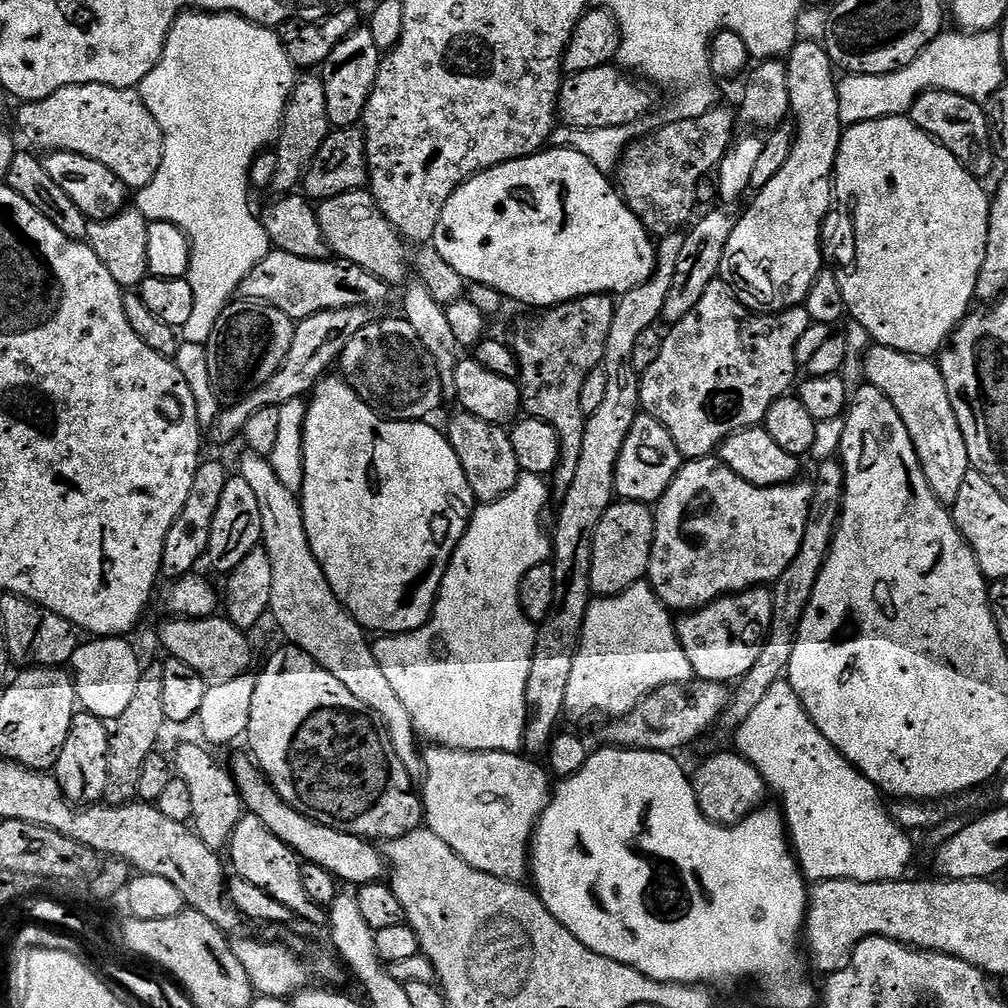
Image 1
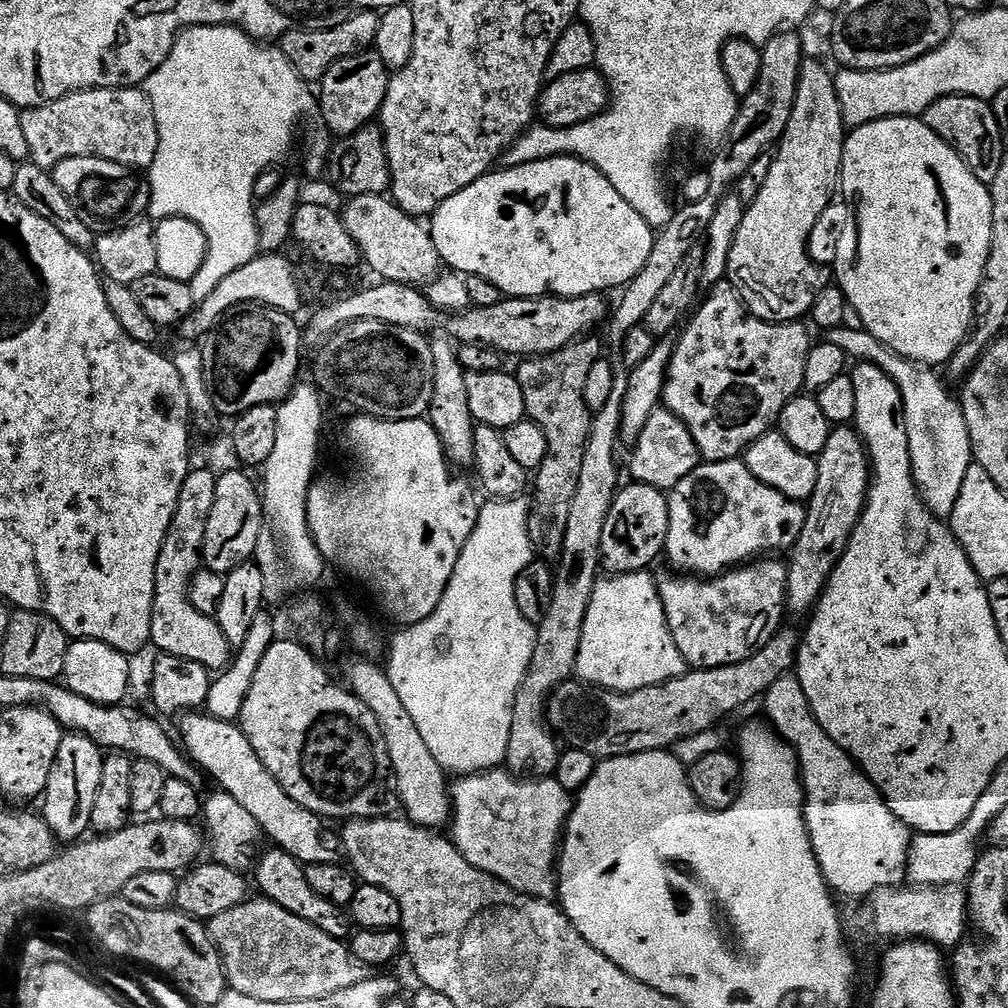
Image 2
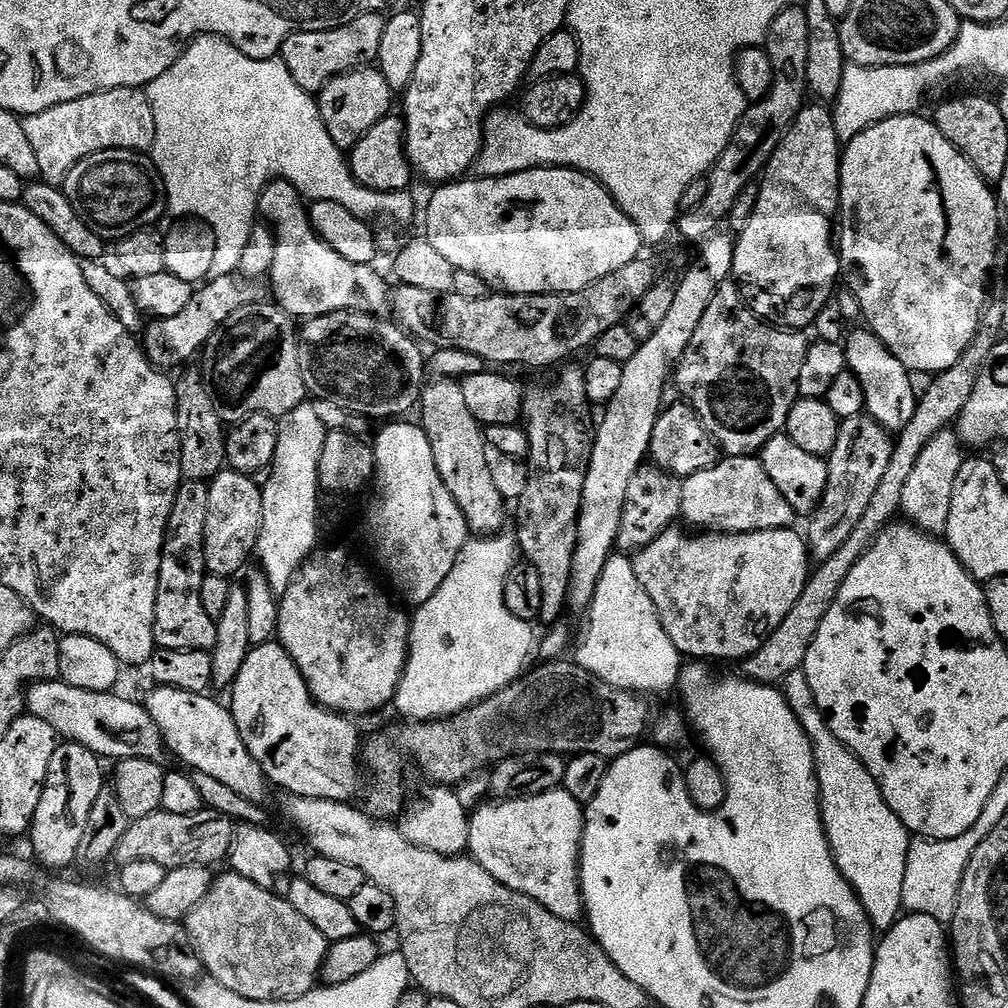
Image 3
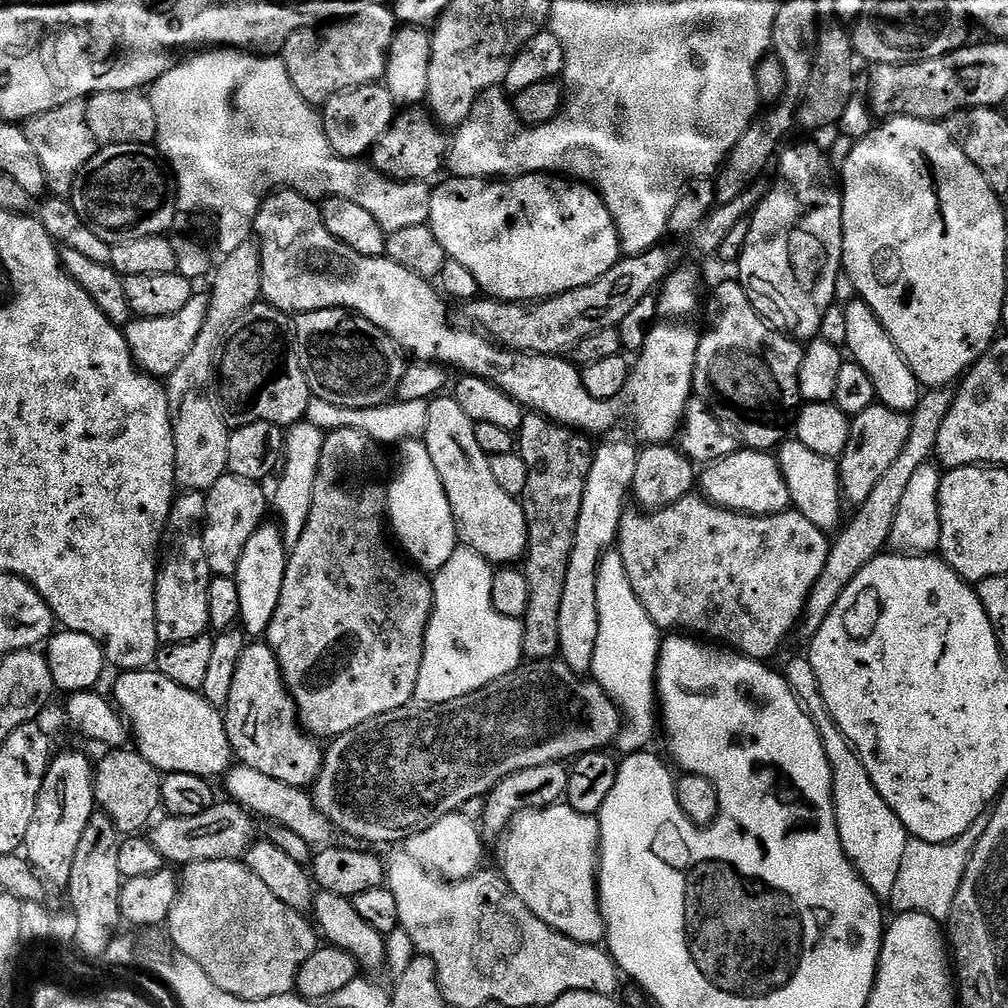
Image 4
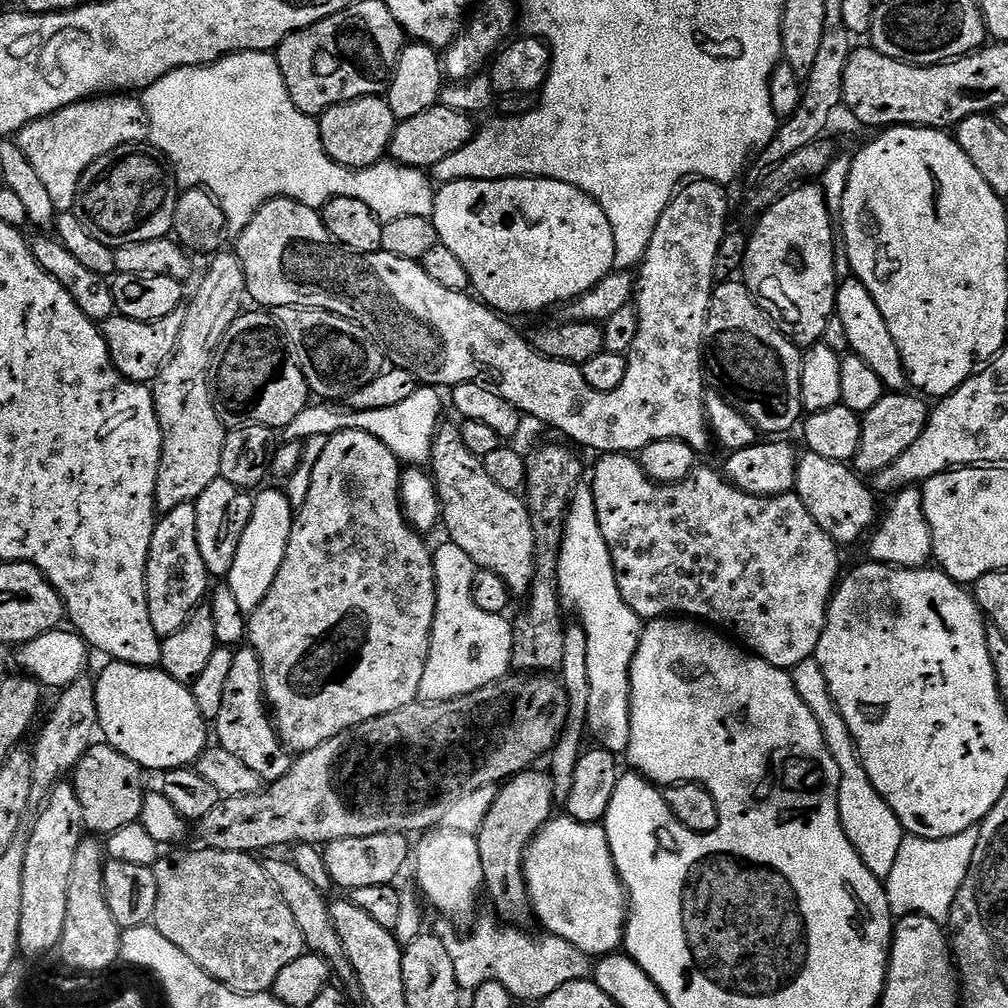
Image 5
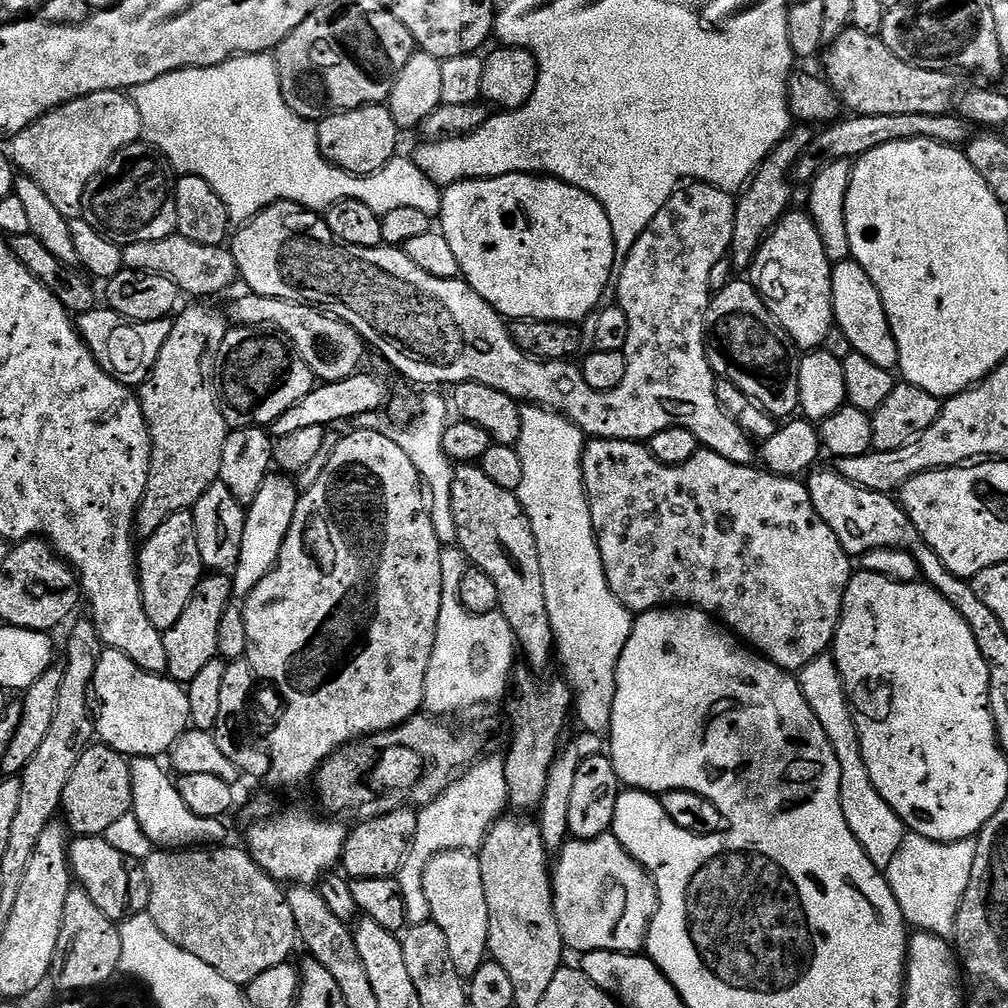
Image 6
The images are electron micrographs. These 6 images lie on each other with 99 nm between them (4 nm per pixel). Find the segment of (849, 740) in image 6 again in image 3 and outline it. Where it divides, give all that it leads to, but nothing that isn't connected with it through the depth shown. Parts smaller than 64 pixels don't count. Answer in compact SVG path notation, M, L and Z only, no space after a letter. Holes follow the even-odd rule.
M804 671L795 672L787 676L782 685L785 699L788 700L790 710L794 712L802 730L812 743L814 762L816 763L816 781L820 787L820 817L824 823L824 833L832 851L834 862L838 870L846 878L846 882L856 891L856 896L868 915L868 921L877 933L889 932L902 915L904 903L902 902L902 882L906 879L906 858L910 833L908 827L890 810L886 798L882 798L882 790L878 790L878 782L870 778L866 766L857 758L849 748L830 730L826 718L818 710L814 702L814 690L810 690L810 682L806 682Z

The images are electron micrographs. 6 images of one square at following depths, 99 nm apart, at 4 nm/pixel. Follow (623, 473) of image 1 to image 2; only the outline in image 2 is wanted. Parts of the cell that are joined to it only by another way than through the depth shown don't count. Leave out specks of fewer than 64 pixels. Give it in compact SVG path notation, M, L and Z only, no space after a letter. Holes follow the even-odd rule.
M663 406L654 410L650 414L646 426L642 426L642 434L638 434L635 444L631 445L632 457L626 464L628 472L633 481L637 484L649 484L655 488L671 490L686 478L702 463L702 457L690 430L683 424L670 409Z

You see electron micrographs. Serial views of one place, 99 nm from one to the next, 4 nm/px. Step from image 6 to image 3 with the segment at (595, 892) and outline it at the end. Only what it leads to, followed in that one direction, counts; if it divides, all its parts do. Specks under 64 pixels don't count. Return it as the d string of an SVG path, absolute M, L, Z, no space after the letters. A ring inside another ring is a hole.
M563 787L537 796L496 798L471 813L468 847L471 859L480 863L502 886L538 902L550 914L573 922L581 919L580 843L584 837L584 808Z

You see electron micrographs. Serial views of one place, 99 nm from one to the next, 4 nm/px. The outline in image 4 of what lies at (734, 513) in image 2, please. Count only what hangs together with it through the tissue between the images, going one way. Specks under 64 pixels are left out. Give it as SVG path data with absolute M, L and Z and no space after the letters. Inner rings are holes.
M755 450L729 451L723 460L709 464L699 473L698 488L704 499L719 508L728 508L732 512L744 512L747 516L773 516L779 512L789 511L792 499L786 486L786 478L780 469L780 461L771 451L757 452Z

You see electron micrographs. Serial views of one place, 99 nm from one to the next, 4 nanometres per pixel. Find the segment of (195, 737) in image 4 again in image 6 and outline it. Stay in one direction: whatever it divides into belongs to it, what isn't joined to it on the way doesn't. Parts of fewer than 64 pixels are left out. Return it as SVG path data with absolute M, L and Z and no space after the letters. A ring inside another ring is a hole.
M105 647L104 653L98 658L91 695L95 703L96 700L100 703L100 712L98 708L94 716L94 732L99 743L129 758L160 758L163 752L164 755L171 753L172 747L189 731L192 722L188 693L181 685L167 675L142 670L133 660L126 658L126 654L110 647Z

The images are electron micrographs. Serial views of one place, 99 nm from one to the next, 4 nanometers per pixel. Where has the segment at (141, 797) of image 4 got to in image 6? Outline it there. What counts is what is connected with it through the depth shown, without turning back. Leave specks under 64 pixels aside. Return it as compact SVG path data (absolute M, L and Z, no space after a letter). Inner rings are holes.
M96 742L84 751L82 758L78 758L78 766L74 766L70 782L66 782L62 814L68 818L66 826L73 837L103 836L114 822L118 822L118 818L126 818L126 814L133 811L134 802L129 757Z

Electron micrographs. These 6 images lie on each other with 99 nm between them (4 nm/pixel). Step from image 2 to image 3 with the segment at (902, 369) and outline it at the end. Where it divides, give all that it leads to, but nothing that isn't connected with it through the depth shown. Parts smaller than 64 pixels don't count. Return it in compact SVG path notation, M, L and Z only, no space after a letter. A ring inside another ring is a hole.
M952 430L939 432L925 446L922 454L918 454L918 462L914 462L910 478L906 478L906 490L902 490L900 510L907 523L921 528L929 536L940 538L947 533L950 522L950 498L954 498L954 481L958 479L958 470L965 459L960 437Z

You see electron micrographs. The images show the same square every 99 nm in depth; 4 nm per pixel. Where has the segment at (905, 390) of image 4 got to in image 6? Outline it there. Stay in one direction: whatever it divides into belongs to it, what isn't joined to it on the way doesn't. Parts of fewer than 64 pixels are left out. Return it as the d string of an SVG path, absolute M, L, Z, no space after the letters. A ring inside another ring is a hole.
M847 258L832 265L832 315L835 327L840 328L846 338L850 338L854 352L889 370L899 365L898 346L894 342L878 286L870 282L870 274L866 274L866 270L862 270L862 266L858 266L854 259Z

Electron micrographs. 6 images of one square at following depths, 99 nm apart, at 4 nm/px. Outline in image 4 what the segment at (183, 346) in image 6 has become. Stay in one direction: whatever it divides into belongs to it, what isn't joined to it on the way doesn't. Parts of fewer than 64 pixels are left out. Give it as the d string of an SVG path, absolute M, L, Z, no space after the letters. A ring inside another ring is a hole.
M249 242L238 246L238 250L223 253L224 261L215 265L211 273L212 292L207 293L208 313L202 332L198 340L190 349L190 354L182 358L182 366L174 370L166 378L168 394L168 409L172 419L172 433L174 434L174 450L176 451L176 483L181 489L189 492L207 493L208 489L218 482L228 472L228 433L230 431L221 409L218 407L217 397L214 395L214 377L218 372L218 353L222 347L222 334L228 331L231 324L242 315L247 308L251 308L262 296L262 266L260 265L260 245Z

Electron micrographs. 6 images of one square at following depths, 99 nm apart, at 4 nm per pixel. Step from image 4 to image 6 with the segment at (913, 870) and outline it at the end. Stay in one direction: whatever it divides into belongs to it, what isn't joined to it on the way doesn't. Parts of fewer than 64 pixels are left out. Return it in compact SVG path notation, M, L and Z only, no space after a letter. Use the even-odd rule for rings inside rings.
M915 834L905 835L902 846L898 846L898 854L894 854L890 866L886 869L888 885L898 898L898 906L904 915L904 923L921 932L929 932L945 938L955 937L956 919L962 898L966 894L966 886L970 886L970 870L974 870L976 857L976 840L959 840L958 842L934 842L930 838L922 838Z

